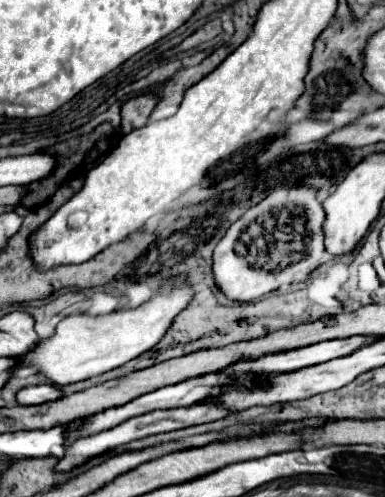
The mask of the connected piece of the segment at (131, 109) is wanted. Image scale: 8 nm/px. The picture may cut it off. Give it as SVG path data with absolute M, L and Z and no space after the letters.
M141 95L137 99L131 99L127 101L123 107L121 107L121 125L123 125L123 133L129 133L137 127L143 127L147 123L147 117L151 113L151 109L155 107L155 99L149 97L149 95Z

